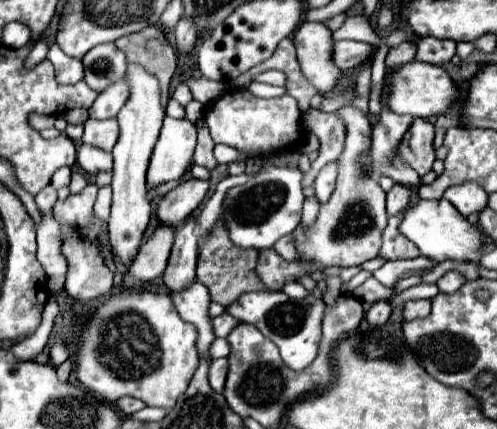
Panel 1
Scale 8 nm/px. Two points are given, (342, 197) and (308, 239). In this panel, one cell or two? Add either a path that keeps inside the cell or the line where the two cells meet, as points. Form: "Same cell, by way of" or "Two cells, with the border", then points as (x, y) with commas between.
Same cell, by way of (328, 223)

